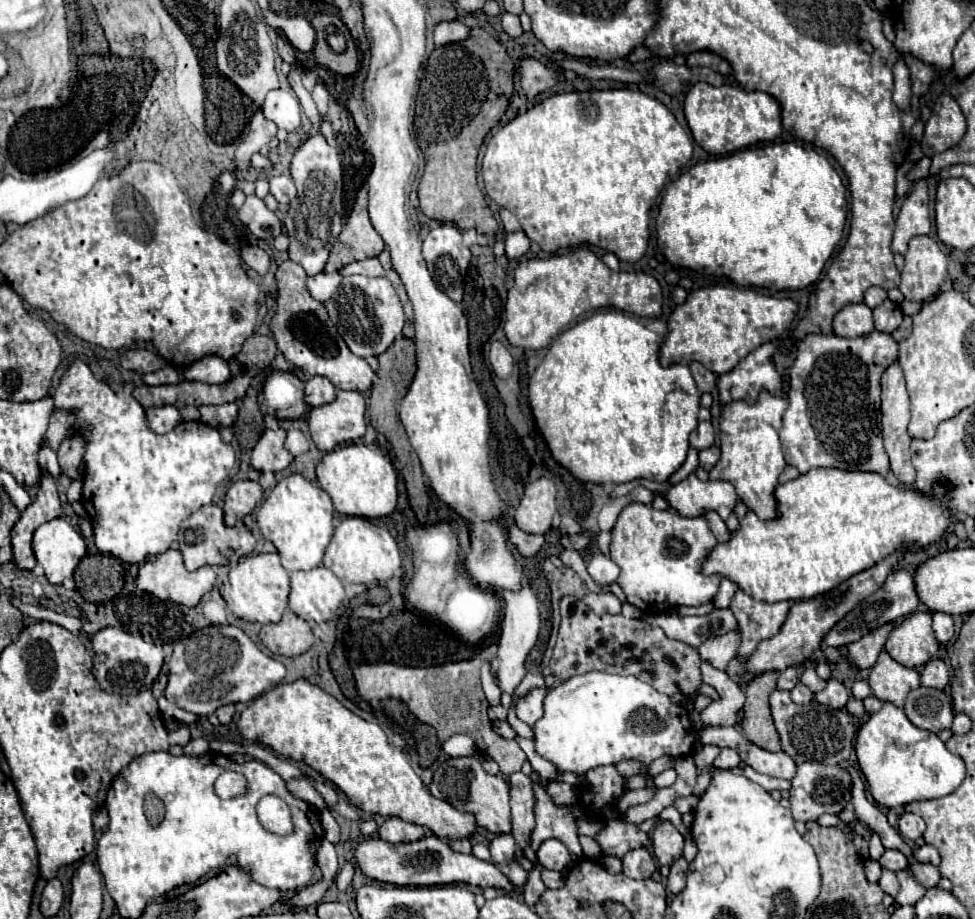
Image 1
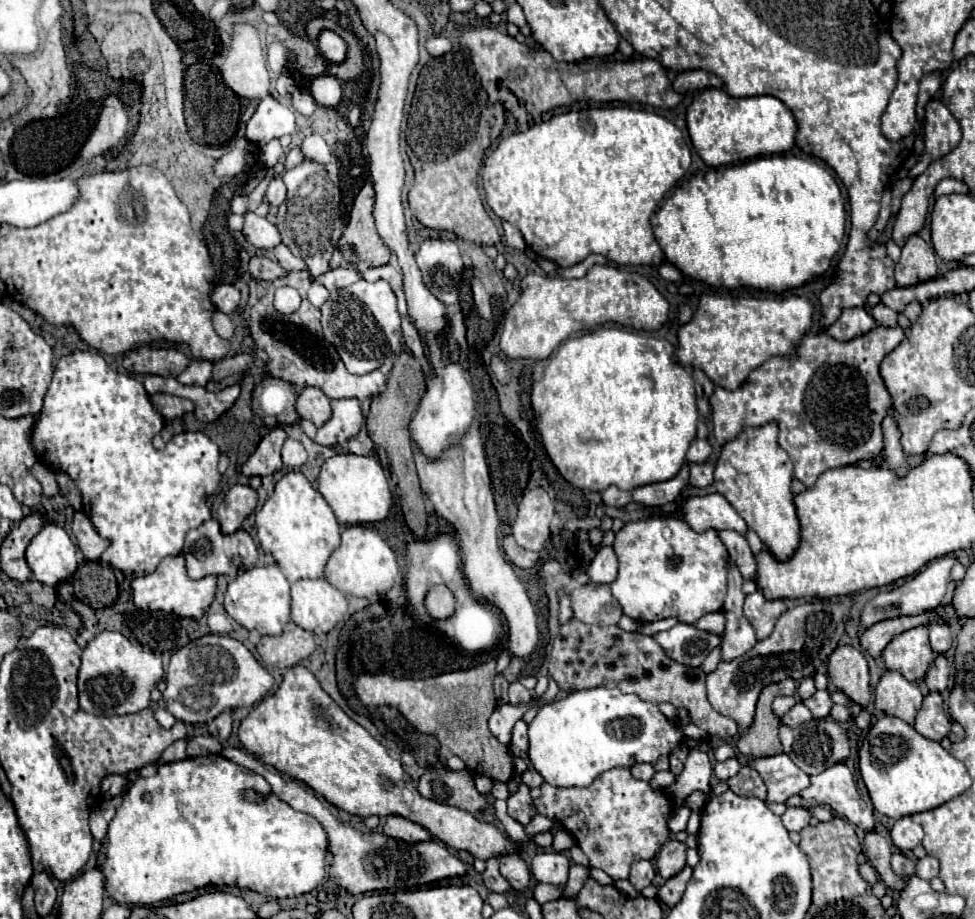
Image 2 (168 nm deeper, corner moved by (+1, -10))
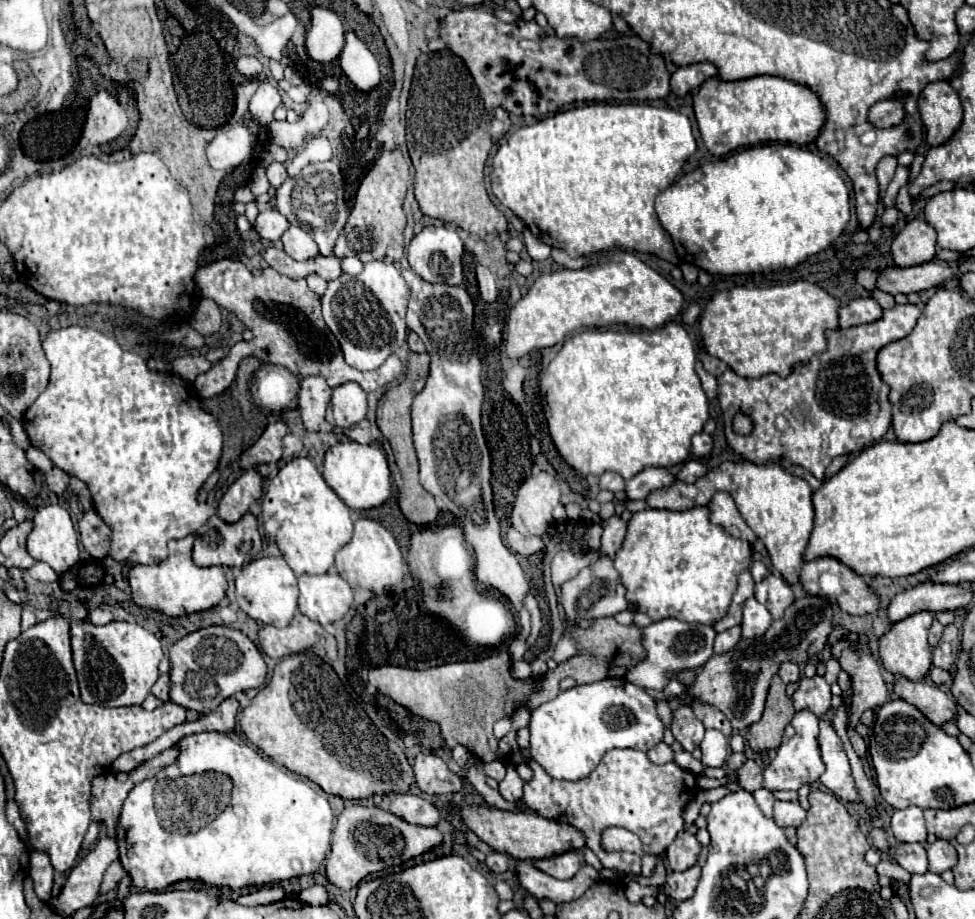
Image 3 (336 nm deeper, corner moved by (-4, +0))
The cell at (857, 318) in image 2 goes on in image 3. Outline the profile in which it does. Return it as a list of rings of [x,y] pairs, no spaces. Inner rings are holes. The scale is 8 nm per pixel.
[[[856,298],[856,300],[852,300],[852,302],[848,302],[846,306],[840,308],[838,328],[846,330],[846,328],[852,328],[852,326],[868,324],[868,322],[878,320],[880,316],[882,316],[882,308],[880,308],[878,302],[874,302],[872,298]]]

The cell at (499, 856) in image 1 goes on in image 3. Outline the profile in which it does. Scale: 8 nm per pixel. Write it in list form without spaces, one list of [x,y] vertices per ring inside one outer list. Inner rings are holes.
[[[526,860],[516,862],[516,872],[518,872],[520,884],[532,896],[536,896],[538,900],[548,898],[552,902],[572,902],[572,900],[580,898],[588,890],[588,886],[592,886],[592,882],[596,882],[600,876],[600,872],[594,866],[584,864],[574,878],[560,882],[560,880],[544,874],[542,870],[534,868]]]

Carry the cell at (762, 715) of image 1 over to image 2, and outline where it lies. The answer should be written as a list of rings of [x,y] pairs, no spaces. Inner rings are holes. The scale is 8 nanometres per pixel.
[[[769,684],[763,688],[759,702],[757,702],[755,722],[739,738],[737,748],[747,758],[761,758],[761,756],[773,756],[773,754],[783,752],[783,748],[779,746],[779,736],[777,736],[781,720],[771,710],[771,704],[773,704],[777,692],[779,692],[777,684]]]

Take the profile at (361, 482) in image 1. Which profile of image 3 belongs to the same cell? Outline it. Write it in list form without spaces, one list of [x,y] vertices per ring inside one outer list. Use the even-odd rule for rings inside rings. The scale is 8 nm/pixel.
[[[340,442],[326,452],[324,472],[326,484],[340,496],[340,500],[350,510],[368,510],[382,506],[390,498],[390,470],[386,462],[386,454],[378,444],[362,446],[358,442]]]

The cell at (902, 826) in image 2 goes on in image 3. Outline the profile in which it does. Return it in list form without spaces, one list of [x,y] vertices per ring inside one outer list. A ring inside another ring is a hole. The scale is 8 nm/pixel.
[[[908,806],[904,810],[894,810],[892,814],[892,834],[898,842],[926,842],[924,814],[918,806]]]

